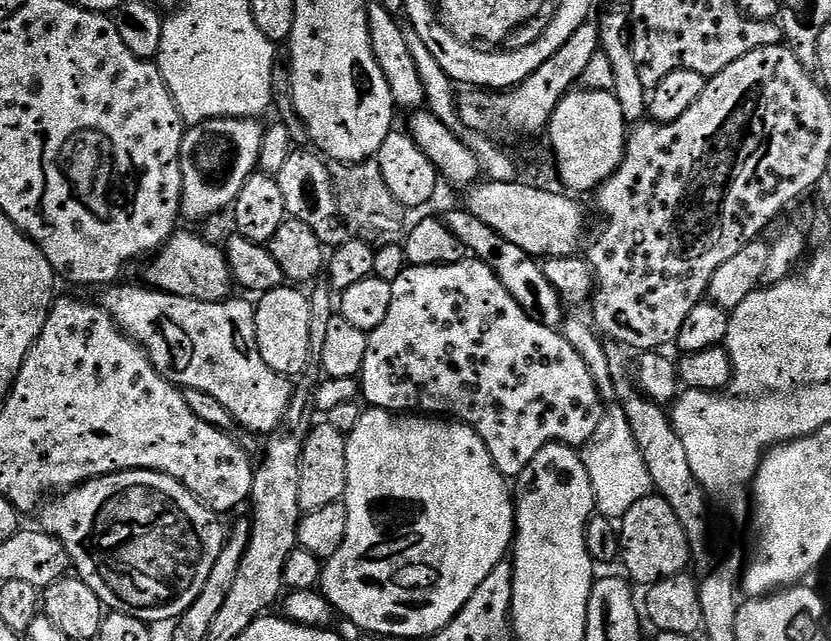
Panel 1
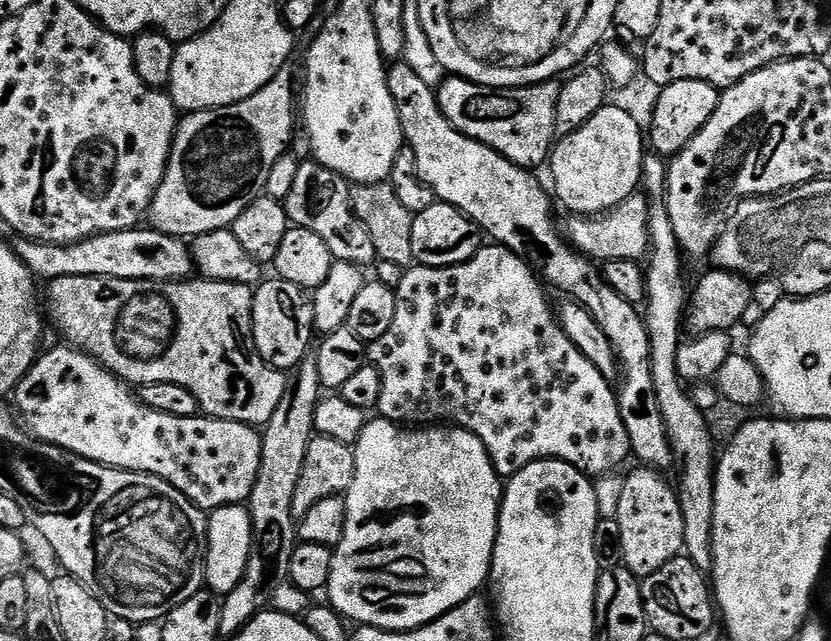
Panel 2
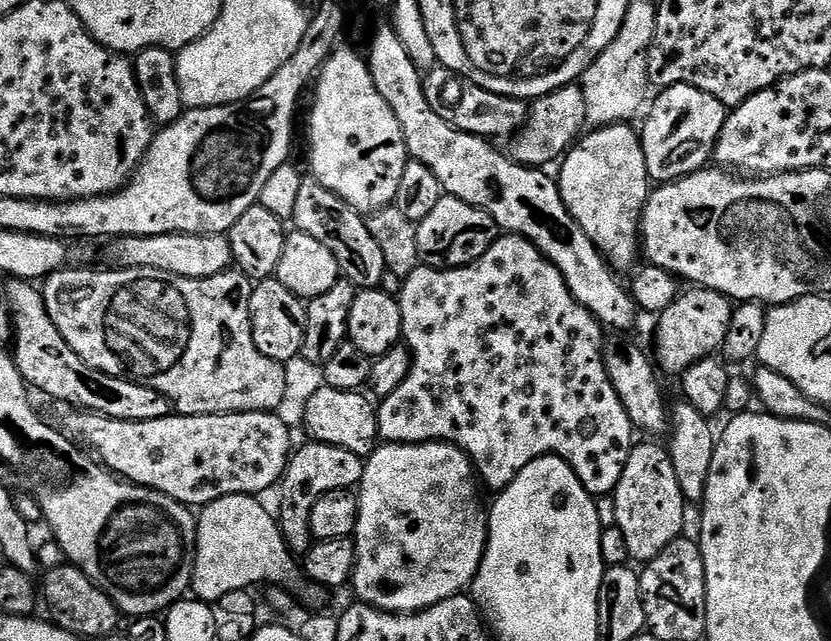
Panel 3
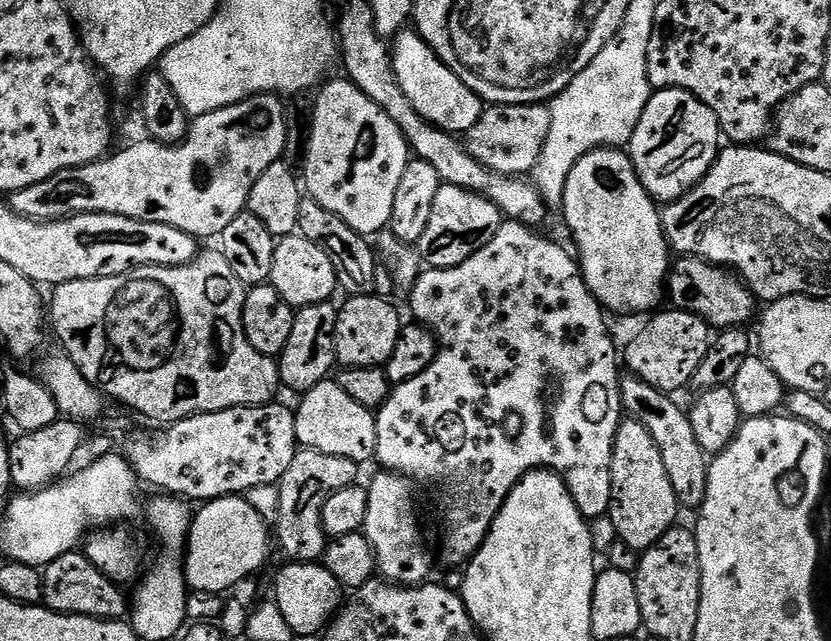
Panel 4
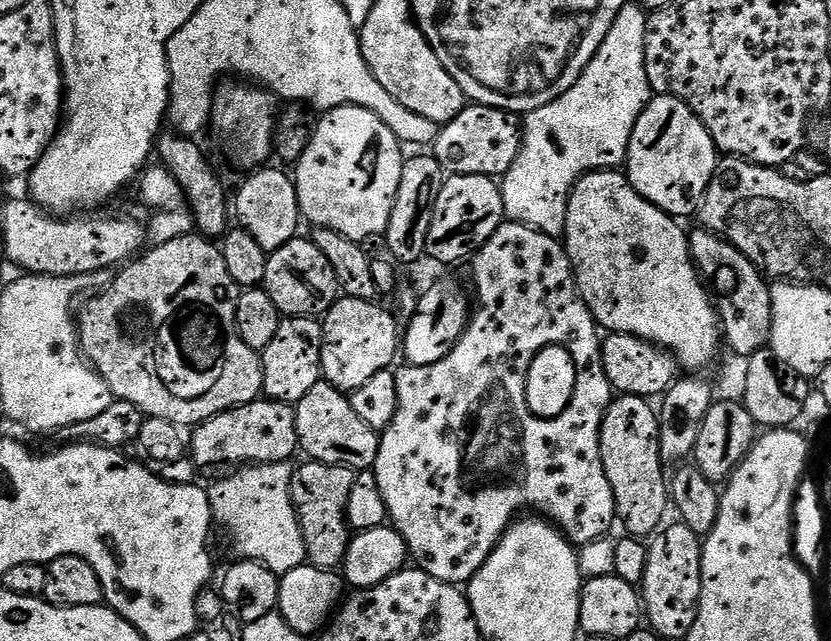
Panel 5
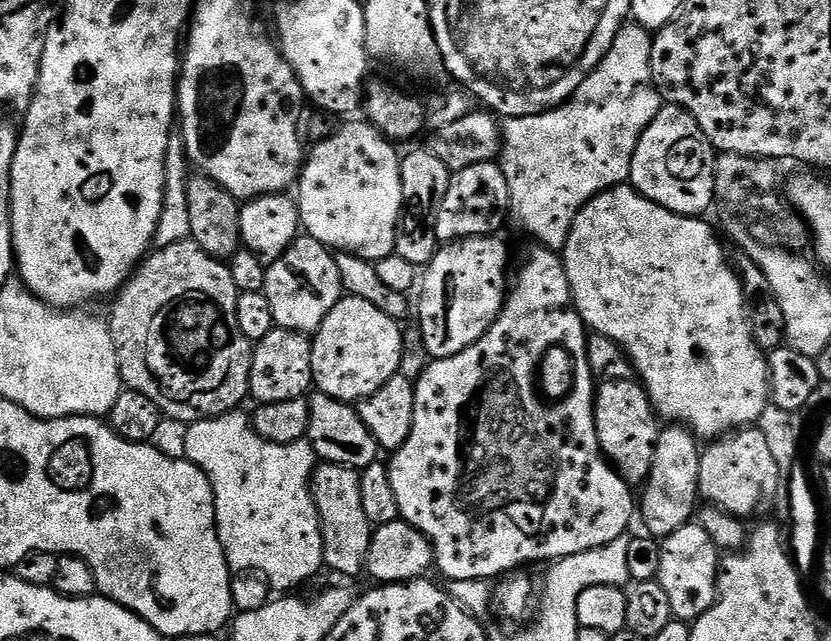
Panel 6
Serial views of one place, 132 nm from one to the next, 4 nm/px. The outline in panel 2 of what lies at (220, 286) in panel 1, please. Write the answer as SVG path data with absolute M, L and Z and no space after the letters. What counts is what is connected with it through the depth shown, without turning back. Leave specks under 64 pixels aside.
M148 226L127 228L125 232L104 232L101 236L91 236L79 240L76 244L40 244L36 240L23 238L15 241L16 256L32 272L33 277L51 282L67 276L105 276L106 278L122 278L123 280L163 280L179 282L193 275L194 265L189 245L183 239L167 236Z

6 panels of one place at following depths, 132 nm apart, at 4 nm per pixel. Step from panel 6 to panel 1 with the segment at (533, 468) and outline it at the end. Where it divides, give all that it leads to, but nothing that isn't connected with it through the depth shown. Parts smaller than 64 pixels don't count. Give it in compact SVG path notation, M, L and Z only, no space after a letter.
M465 258L459 260L457 264L435 264L425 268L409 266L402 270L402 274L398 274L398 278L392 281L390 311L386 313L386 322L382 322L382 326L368 333L366 362L358 379L365 405L384 408L387 412L397 414L408 414L415 410L420 414L435 414L440 418L452 417L459 423L470 425L482 438L486 450L490 450L490 458L494 458L496 468L505 478L520 477L522 470L526 470L526 466L534 458L534 454L538 454L538 450L542 450L548 444L587 445L601 431L606 420L606 408L604 412L604 404L600 401L603 400L602 394L596 389L594 378L586 362L582 362L578 350L574 350L574 346L570 346L567 338L557 329L534 322L534 318L530 318L526 310L522 310L522 306L514 302L514 298L510 298L506 286L502 286L502 282L490 270L490 266L475 258Z

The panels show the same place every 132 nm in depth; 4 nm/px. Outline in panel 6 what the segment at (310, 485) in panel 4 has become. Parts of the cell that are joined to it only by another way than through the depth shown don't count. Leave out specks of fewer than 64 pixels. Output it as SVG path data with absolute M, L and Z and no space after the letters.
M317 463L316 471L312 473L312 497L320 519L325 565L344 576L363 573L374 525L366 518L366 510L362 510L360 472L341 464Z

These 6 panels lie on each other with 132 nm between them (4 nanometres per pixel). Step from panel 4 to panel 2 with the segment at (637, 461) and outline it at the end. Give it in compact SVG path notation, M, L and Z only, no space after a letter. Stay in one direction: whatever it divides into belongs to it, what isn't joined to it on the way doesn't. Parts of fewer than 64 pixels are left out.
M636 466L629 476L623 477L624 486L616 497L615 520L622 530L622 561L638 578L662 570L666 562L685 551L682 506L677 489L663 480L655 468Z

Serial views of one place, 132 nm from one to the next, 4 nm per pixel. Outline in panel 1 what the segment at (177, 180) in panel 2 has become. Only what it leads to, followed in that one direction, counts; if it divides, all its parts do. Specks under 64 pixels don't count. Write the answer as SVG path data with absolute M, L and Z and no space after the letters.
M214 118L187 129L180 147L182 198L180 210L183 219L204 220L220 211L231 209L246 178L257 171L262 150L265 125L259 119Z

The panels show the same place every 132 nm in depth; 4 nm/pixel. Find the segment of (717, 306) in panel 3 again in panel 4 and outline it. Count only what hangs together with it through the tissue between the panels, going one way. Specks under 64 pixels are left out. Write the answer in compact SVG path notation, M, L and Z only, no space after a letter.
M657 311L651 317L653 320L625 348L623 345L622 364L631 375L642 378L642 382L648 382L658 391L676 394L679 388L687 389L691 385L698 366L702 366L702 358L710 350L714 329L693 312L667 311Z

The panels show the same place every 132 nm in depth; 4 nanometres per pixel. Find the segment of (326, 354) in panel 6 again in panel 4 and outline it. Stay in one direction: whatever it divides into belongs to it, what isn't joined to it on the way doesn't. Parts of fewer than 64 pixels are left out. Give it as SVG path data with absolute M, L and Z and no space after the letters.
M375 294L370 296L354 296L345 299L345 304L339 305L338 311L336 313L336 359L339 361L344 368L378 368L387 365L390 354L394 354L394 346L398 346L398 334L402 327L402 319L400 320L400 312L391 303L391 299L385 298L383 296L377 296Z

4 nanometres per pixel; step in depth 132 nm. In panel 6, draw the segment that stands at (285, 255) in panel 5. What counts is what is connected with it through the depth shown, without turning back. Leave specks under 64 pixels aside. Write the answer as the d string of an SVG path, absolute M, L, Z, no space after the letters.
M307 234L297 236L286 254L282 254L278 262L267 265L267 269L263 291L270 302L270 311L278 328L315 334L326 314L330 314L330 310L334 310L334 306L345 295L335 255L325 244Z

